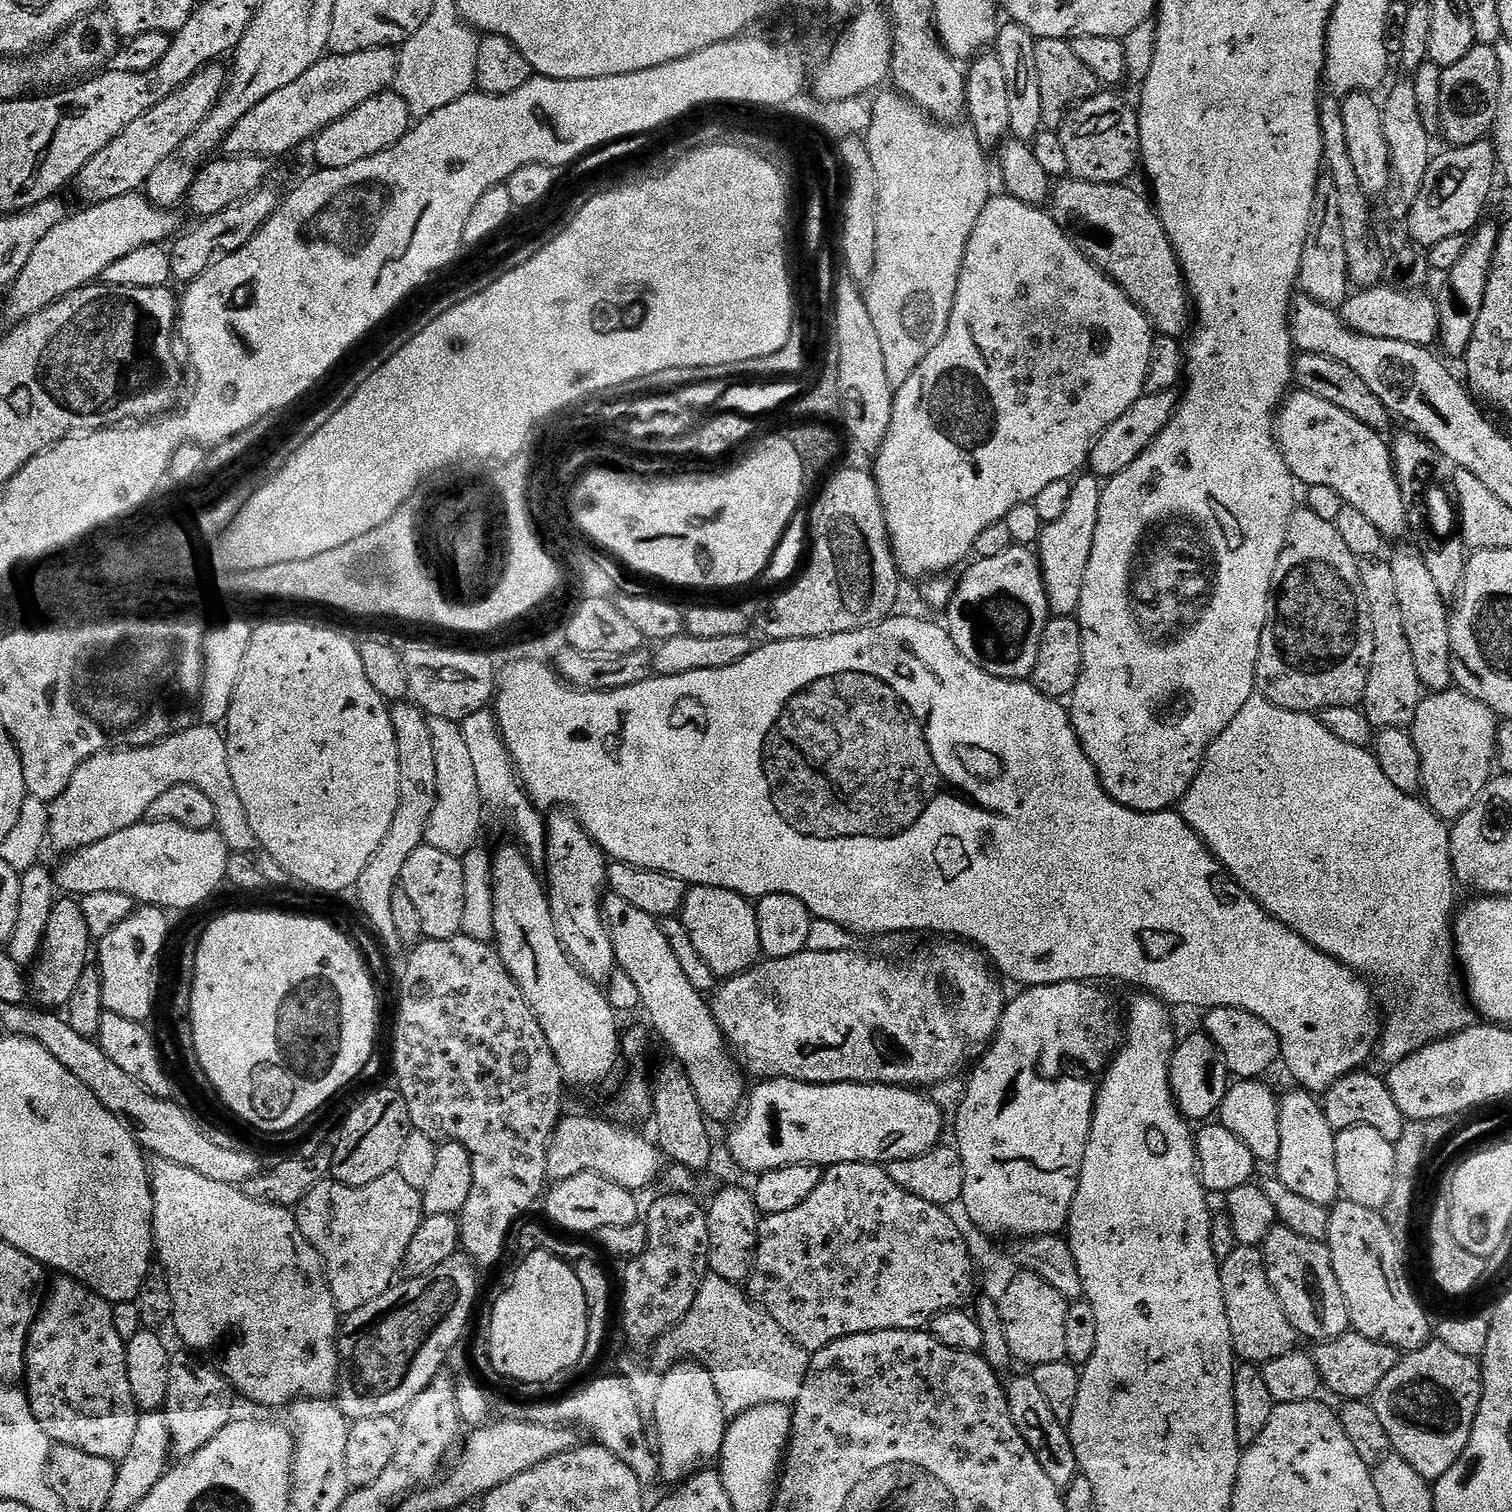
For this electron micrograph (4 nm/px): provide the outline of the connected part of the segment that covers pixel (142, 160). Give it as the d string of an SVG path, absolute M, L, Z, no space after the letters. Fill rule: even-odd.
M223 63L208 64L201 72L189 78L188 83L174 90L158 106L146 110L142 118L134 118L130 126L110 142L110 146L102 146L86 166L76 175L74 189L84 199L85 205L110 202L110 198L122 198L131 192L140 192L145 182L154 174L158 162L166 162L177 150L202 126L202 122L210 114L210 110L219 102L226 91L226 68Z

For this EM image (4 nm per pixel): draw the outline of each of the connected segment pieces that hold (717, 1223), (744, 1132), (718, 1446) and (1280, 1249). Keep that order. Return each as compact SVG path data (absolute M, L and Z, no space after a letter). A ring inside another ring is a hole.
M728 1184L706 1208L708 1229L710 1230L710 1250L708 1251L708 1270L711 1275L729 1280L731 1284L747 1281L752 1275L756 1261L756 1247L760 1233L761 1213L756 1210L756 1199L746 1187Z
M768 1078L746 1096L746 1107L739 1117L740 1125L728 1136L728 1152L736 1159L740 1168L745 1168L751 1174L769 1172L775 1168L785 1168L787 1164L814 1164L831 1166L833 1164L879 1164L887 1166L891 1160L905 1160L911 1156L920 1156L941 1143L940 1135L944 1132L944 1116L935 1099L919 1096L919 1091L908 1086L893 1086L891 1084L806 1084L802 1080L786 1080L783 1078Z
M681 1362L675 1364L668 1372L659 1377L660 1385L656 1388L656 1418L654 1424L658 1428L661 1438L659 1452L660 1478L668 1486L676 1486L696 1475L705 1466L719 1457L724 1445L724 1435L729 1421L722 1410L722 1402L718 1398L718 1390L714 1386L714 1378L700 1364L695 1362Z
M1277 1226L1264 1240L1262 1251L1270 1286L1278 1294L1282 1310L1286 1310L1286 1318L1290 1318L1297 1337L1323 1342L1350 1330L1346 1298L1342 1286L1338 1286L1330 1250L1324 1240L1302 1238L1302 1234L1294 1234L1294 1230Z

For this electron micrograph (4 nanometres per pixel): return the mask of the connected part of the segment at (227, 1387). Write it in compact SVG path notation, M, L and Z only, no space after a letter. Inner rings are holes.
M180 1350L180 1353L172 1356L170 1362L170 1386L166 1386L166 1402L162 1411L166 1426L170 1426L172 1456L176 1458L187 1458L202 1450L202 1446L206 1446L206 1442L210 1442L218 1430L234 1419L232 1383L224 1377L223 1371L216 1369L215 1372L210 1365L200 1360L203 1359Z

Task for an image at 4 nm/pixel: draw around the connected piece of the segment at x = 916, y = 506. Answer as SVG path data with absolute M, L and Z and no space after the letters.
M1007 194L999 195L989 199L970 234L946 334L942 334L942 342L938 342L938 346L922 358L914 374L906 378L901 388L895 389L890 430L874 456L874 475L886 514L888 536L892 539L892 553L904 578L932 578L947 573L947 568L954 567L959 560L967 561L974 542L978 542L978 534L982 534L986 526L1001 523L1014 506L1033 503L1040 491L1050 486L1050 482L1075 477L1087 465L1093 442L1144 395L1154 335L1152 324L1145 318L1144 312L1111 278L1076 249L1076 243L1057 226L1055 218L1043 207L1023 204Z

